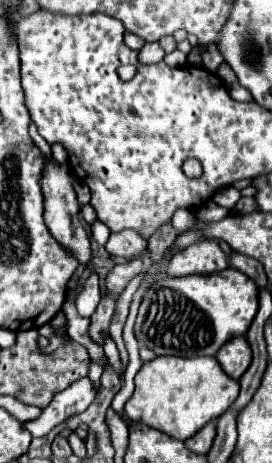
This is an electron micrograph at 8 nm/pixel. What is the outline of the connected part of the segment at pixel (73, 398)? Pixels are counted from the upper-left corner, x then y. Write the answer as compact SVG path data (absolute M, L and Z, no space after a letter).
M89 376L85 380L77 380L77 384L65 388L65 392L57 392L49 402L49 408L43 408L35 420L25 422L25 428L31 436L47 436L57 424L65 422L69 416L83 412L95 398L97 390Z

